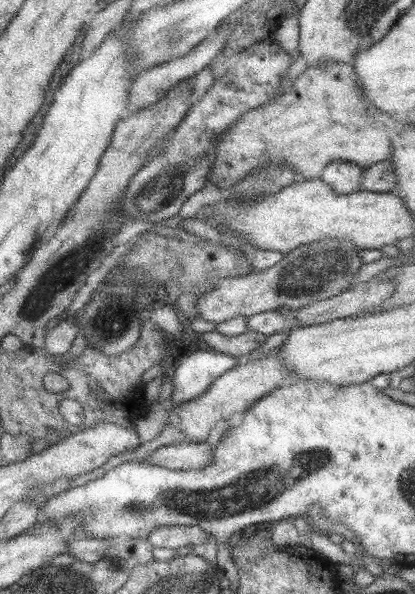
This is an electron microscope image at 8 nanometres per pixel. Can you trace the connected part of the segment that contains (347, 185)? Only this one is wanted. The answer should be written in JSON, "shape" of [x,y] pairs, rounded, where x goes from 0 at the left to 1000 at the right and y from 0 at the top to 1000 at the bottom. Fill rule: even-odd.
{"shape":[[[798,271],[776,285],[771,303],[817,327],[839,327],[867,318],[875,283],[834,271]]]}

